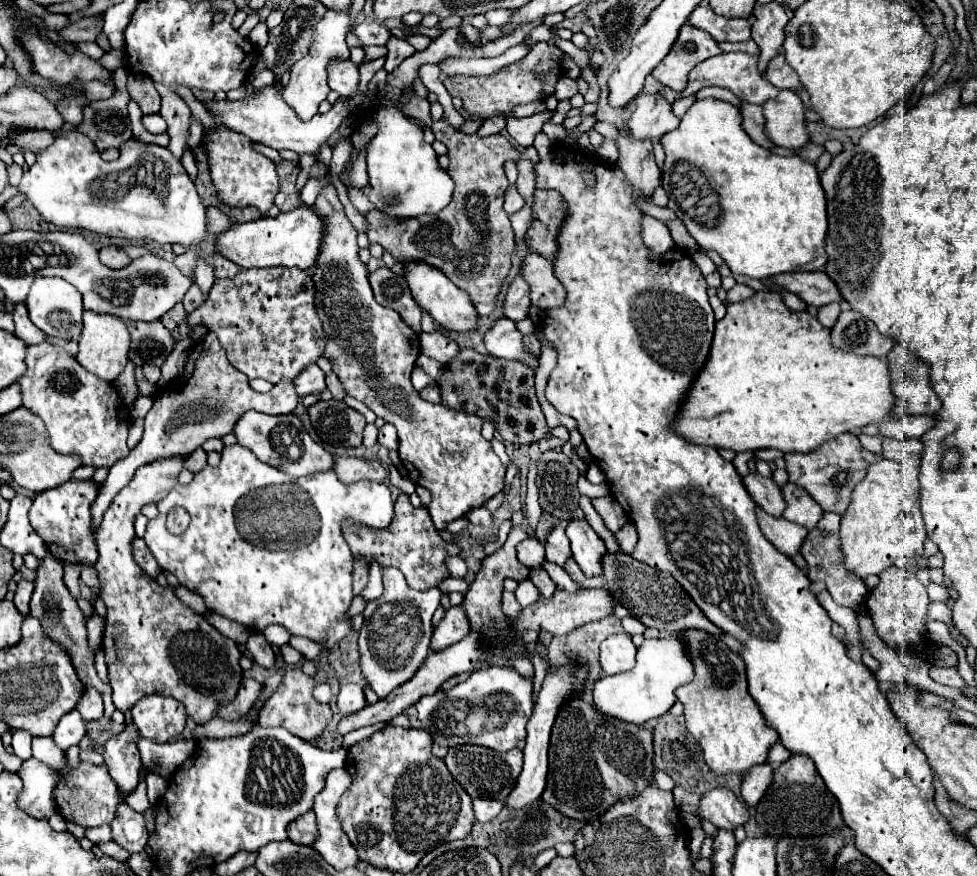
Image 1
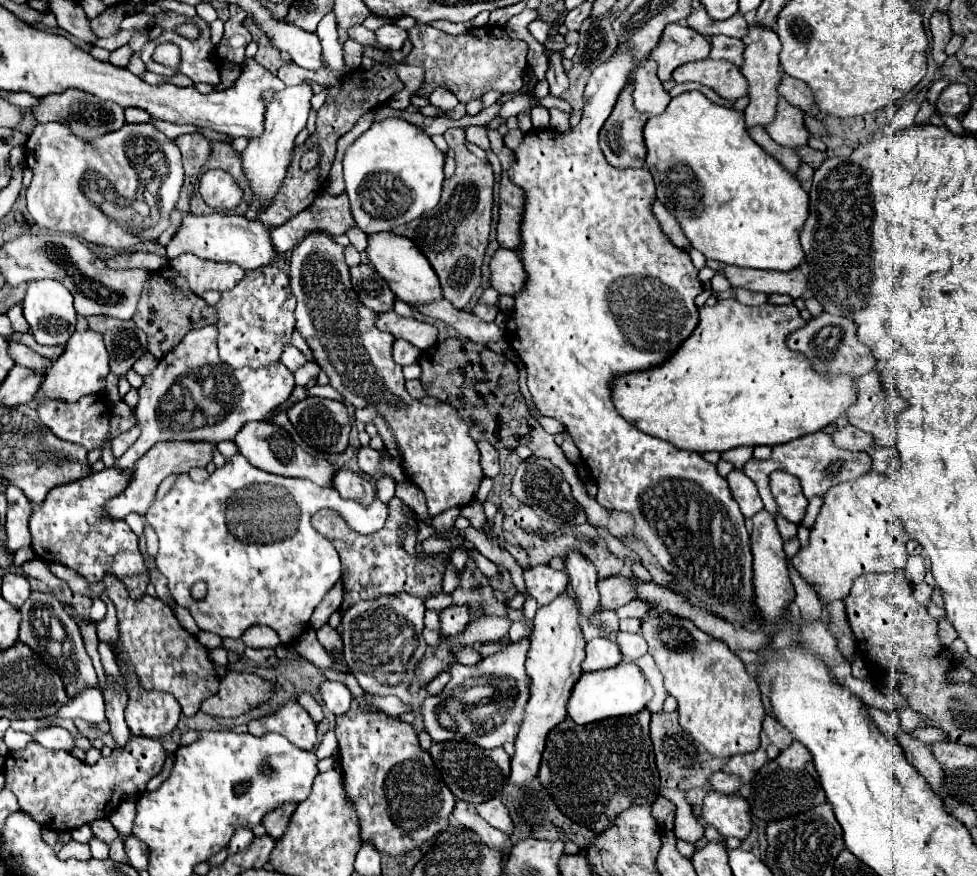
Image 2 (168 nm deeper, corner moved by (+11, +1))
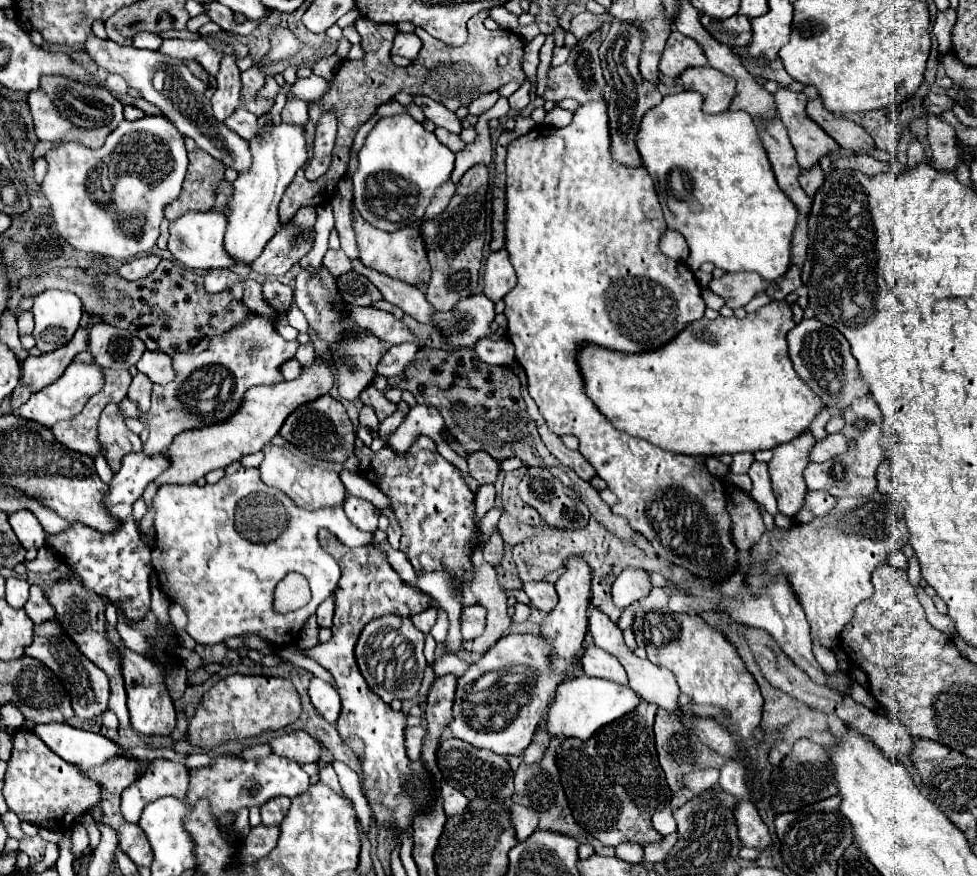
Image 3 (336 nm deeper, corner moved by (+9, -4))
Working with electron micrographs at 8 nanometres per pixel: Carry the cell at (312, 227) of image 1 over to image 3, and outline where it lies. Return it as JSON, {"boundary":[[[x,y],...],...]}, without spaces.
{"boundary":[[[217,211],[187,213],[169,225],[171,237],[169,237],[167,249],[177,261],[181,261],[185,267],[191,267],[191,269],[215,269],[215,267],[227,269],[237,261],[231,255],[227,255],[223,247],[225,227],[227,227],[227,217],[223,213],[217,213]]]}

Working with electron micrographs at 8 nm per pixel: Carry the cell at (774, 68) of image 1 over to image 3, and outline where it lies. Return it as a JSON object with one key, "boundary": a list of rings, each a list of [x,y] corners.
{"boundary":[[[809,99],[807,101],[807,115],[827,133],[831,135],[841,147],[847,147],[851,151],[857,149],[873,149],[873,139],[865,133],[863,127],[859,127],[853,121],[847,121],[843,117],[835,117],[823,107],[821,99]]]}

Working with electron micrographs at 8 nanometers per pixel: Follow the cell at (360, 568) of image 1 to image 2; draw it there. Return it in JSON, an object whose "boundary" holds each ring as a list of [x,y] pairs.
{"boundary":[[[337,582],[337,584],[327,592],[327,596],[321,600],[321,604],[315,608],[315,612],[313,612],[313,616],[311,616],[311,626],[313,626],[315,630],[321,628],[321,626],[329,620],[329,616],[331,616],[335,610],[339,610],[341,602],[343,602],[343,588],[341,588],[341,582]]]}

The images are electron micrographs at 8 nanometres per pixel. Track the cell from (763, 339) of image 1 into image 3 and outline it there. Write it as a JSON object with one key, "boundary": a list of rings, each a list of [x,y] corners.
{"boundary":[[[771,301],[767,305],[763,305],[761,309],[747,313],[747,317],[737,319],[737,317],[717,317],[717,319],[705,319],[701,317],[699,321],[687,325],[683,329],[683,333],[679,333],[671,343],[667,343],[665,347],[661,347],[659,351],[649,351],[649,353],[639,353],[639,355],[623,355],[623,353],[615,353],[615,351],[607,351],[601,347],[589,347],[583,349],[583,353],[579,355],[579,367],[583,371],[585,377],[585,391],[591,397],[591,401],[595,401],[597,409],[621,431],[627,431],[629,435],[635,435],[639,439],[645,439],[665,451],[673,451],[673,453],[683,453],[683,455],[695,455],[695,457],[709,457],[709,455],[735,455],[735,453],[757,453],[763,449],[775,449],[781,443],[789,443],[793,441],[793,437],[799,437],[801,433],[809,431],[811,423],[815,421],[815,417],[819,415],[819,411],[825,407],[823,401],[815,395],[813,389],[809,389],[809,385],[805,385],[805,381],[795,373],[793,363],[787,355],[787,341],[785,335],[789,329],[795,327],[793,321],[793,311],[785,301]]]}

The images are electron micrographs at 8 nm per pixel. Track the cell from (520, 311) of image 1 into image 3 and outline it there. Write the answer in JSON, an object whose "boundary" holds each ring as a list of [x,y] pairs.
{"boundary":[[[471,295],[459,301],[453,311],[437,313],[435,325],[443,331],[449,345],[471,347],[481,337],[491,337],[491,321],[495,317],[493,301],[485,295]]]}

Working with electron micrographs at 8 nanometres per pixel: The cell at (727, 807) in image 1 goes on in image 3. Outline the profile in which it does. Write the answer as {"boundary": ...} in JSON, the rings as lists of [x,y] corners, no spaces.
{"boundary":[[[751,801],[737,803],[735,807],[735,823],[737,823],[737,833],[739,841],[747,847],[753,849],[765,849],[771,843],[767,825],[761,821],[755,805]]]}

